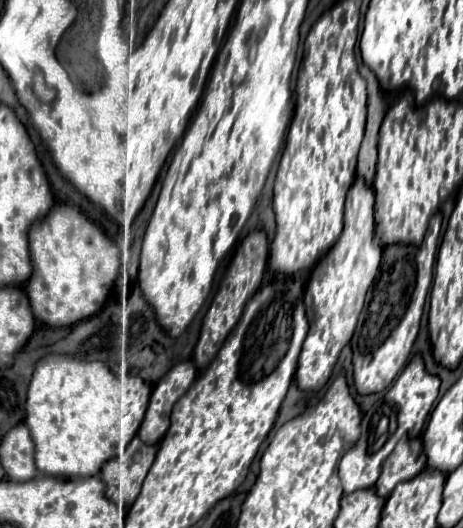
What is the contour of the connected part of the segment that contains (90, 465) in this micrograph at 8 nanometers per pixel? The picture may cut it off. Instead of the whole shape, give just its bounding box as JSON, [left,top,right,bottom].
[24,355,152,479]

